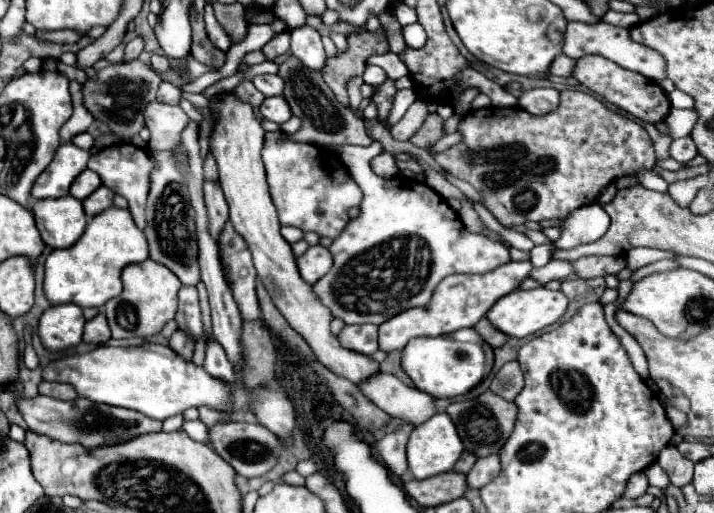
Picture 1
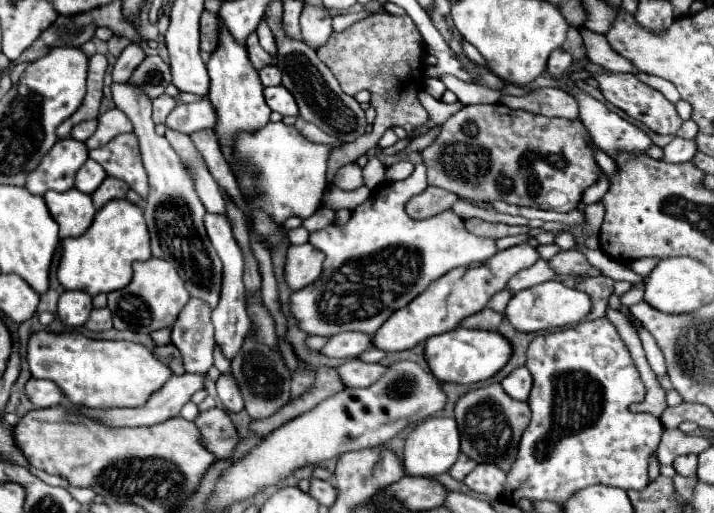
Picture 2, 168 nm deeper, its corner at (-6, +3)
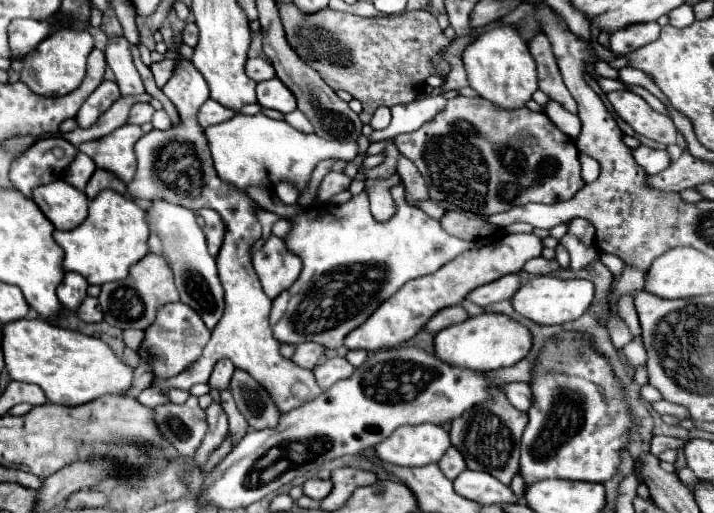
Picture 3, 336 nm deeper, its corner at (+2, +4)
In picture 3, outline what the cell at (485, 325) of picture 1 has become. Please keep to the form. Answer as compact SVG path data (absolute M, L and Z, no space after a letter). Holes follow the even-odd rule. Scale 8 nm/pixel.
M449 306L449 308L445 308L445 310L439 310L423 328L427 330L427 332L439 332L439 330L443 330L443 328L447 328L447 326L451 326L451 324L457 324L457 322L463 322L463 320L467 320L469 316L467 316L467 312L461 308L461 306Z

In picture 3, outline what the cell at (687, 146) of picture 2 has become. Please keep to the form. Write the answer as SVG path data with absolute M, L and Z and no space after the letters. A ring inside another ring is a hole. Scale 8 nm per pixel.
M637 146L631 150L635 162L645 170L645 174L659 174L661 170L665 170L671 162L665 150L653 150L647 146Z

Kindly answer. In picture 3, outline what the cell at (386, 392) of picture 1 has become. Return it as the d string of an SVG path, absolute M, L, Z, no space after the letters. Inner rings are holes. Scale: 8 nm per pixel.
M339 356L337 358L329 358L323 364L313 368L315 380L317 380L321 390L329 390L337 380L349 378L353 372L355 372L355 368L345 358L339 358Z

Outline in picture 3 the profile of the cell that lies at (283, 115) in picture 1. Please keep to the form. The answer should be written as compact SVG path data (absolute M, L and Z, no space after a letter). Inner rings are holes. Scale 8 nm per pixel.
M271 78L257 84L257 102L265 108L273 108L283 114L293 112L297 108L293 92L279 78Z

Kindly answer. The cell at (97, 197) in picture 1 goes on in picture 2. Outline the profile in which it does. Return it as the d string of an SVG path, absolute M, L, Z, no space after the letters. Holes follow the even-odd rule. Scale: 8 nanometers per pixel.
M107 177L105 183L101 183L101 187L91 195L91 197L93 197L93 205L95 205L97 209L101 209L107 201L123 199L127 191L129 191L129 187L125 185L125 181L119 181L119 179L115 179L115 177Z

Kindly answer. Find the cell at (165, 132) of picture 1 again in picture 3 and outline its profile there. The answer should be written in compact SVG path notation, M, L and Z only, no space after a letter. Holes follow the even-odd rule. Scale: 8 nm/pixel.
M209 98L209 100L201 106L201 110L199 110L199 114L197 114L197 120L199 120L199 124L205 128L205 126L213 126L213 124L225 122L225 120L229 120L229 118L233 118L233 116L235 116L235 110L229 110L229 108L221 106L219 102L215 102L215 100Z

